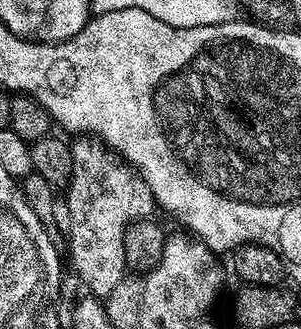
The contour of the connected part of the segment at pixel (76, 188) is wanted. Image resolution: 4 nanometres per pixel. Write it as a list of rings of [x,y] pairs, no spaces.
[[[79,136],[70,143],[71,178],[67,181],[65,193],[65,234],[67,246],[71,249],[71,266],[75,274],[88,286],[94,297],[103,300],[113,292],[118,282],[128,273],[125,260],[123,234],[129,226],[152,217],[156,213],[155,197],[145,184],[145,180],[131,166],[128,166],[114,150],[94,136]]]

